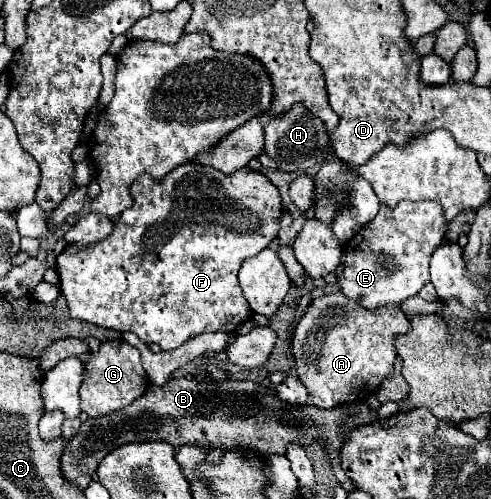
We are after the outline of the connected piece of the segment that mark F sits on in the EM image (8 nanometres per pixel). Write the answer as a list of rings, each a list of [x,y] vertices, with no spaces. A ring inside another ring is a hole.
[[[194,161],[184,163],[182,167],[176,167],[172,173],[164,175],[162,179],[152,179],[150,175],[138,175],[136,181],[130,187],[130,195],[134,199],[134,205],[130,209],[126,209],[116,221],[114,221],[114,229],[112,233],[100,241],[98,245],[92,247],[78,247],[78,245],[68,245],[56,259],[56,271],[60,277],[60,291],[68,301],[68,309],[70,315],[74,319],[82,319],[106,329],[116,329],[116,331],[132,331],[136,333],[144,343],[158,343],[164,351],[176,349],[180,345],[184,345],[188,339],[206,333],[206,331],[226,331],[226,333],[234,333],[236,327],[240,323],[244,323],[246,319],[250,319],[250,307],[248,301],[242,295],[240,283],[238,283],[238,271],[242,267],[242,263],[254,255],[258,255],[264,247],[270,245],[270,241],[278,235],[280,229],[280,215],[282,215],[282,201],[280,201],[280,193],[278,189],[272,185],[272,181],[260,173],[254,171],[250,167],[242,167],[232,175],[224,175],[222,171],[216,171],[212,167],[206,165],[198,165]],[[220,223],[240,223],[240,233],[220,225]]]

